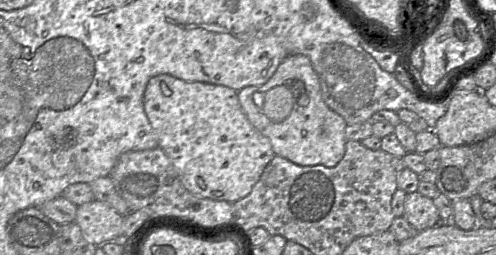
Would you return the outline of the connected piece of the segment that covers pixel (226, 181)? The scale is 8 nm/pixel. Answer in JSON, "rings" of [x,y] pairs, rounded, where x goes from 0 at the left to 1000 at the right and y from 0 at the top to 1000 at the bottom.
{"rings":[[[343,290],[300,310],[288,376],[290,435],[319,541],[319,576],[345,624],[371,733],[395,769],[476,792],[498,769],[556,608],[544,549],[502,478],[478,357],[442,329],[373,318]]]}

